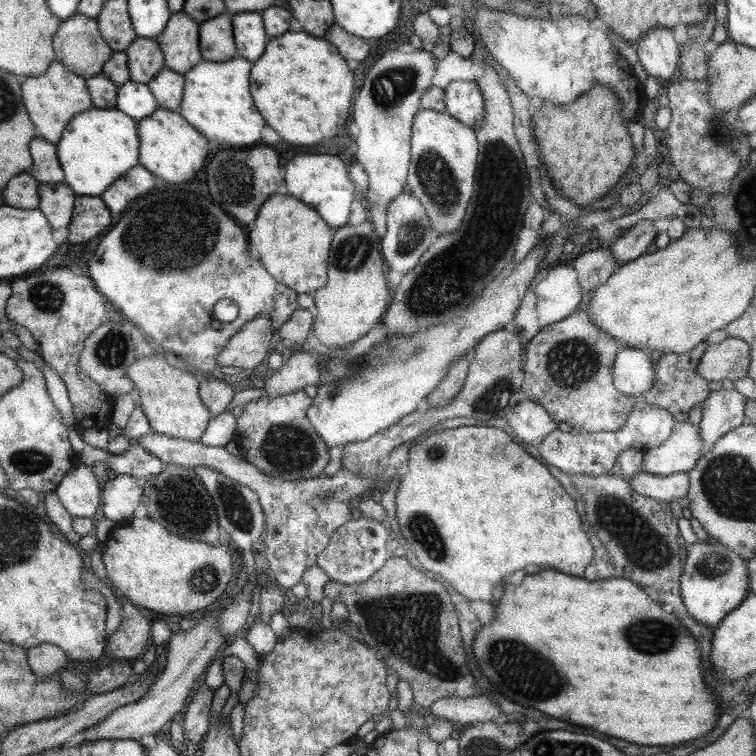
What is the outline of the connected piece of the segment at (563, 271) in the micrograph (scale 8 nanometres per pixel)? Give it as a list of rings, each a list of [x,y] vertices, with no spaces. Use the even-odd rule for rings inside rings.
[[[569,265],[551,266],[545,278],[533,288],[539,328],[559,322],[578,308],[582,288],[575,269]]]

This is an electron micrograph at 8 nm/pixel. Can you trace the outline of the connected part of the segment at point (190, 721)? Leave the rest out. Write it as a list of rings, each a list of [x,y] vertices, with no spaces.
[[[206,685],[200,686],[191,702],[187,705],[187,712],[183,717],[185,735],[190,742],[190,749],[206,734],[210,725],[209,710],[211,710],[211,699],[213,689]]]

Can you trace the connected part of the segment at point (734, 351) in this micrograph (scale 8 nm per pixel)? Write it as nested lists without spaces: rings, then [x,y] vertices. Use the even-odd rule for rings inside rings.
[[[727,337],[721,342],[711,345],[703,351],[701,358],[699,359],[699,364],[697,365],[696,373],[701,375],[707,382],[718,380],[734,381],[735,379],[740,379],[748,374],[748,366],[750,363],[750,352],[749,345],[743,340],[738,338]]]

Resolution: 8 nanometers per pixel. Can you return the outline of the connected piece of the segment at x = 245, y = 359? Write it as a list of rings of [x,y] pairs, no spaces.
[[[255,317],[244,324],[224,346],[222,354],[216,358],[218,368],[223,366],[237,366],[243,370],[255,368],[267,356],[272,336],[269,318]]]

